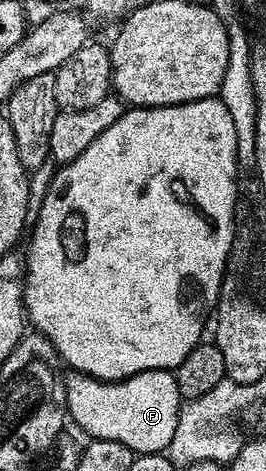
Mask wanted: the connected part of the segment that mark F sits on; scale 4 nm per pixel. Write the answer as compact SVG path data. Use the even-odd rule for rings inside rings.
M146 370L114 382L90 378L80 372L71 372L69 376L65 378L67 416L89 438L118 441L136 455L161 454L167 450L176 432L182 406L172 371Z

